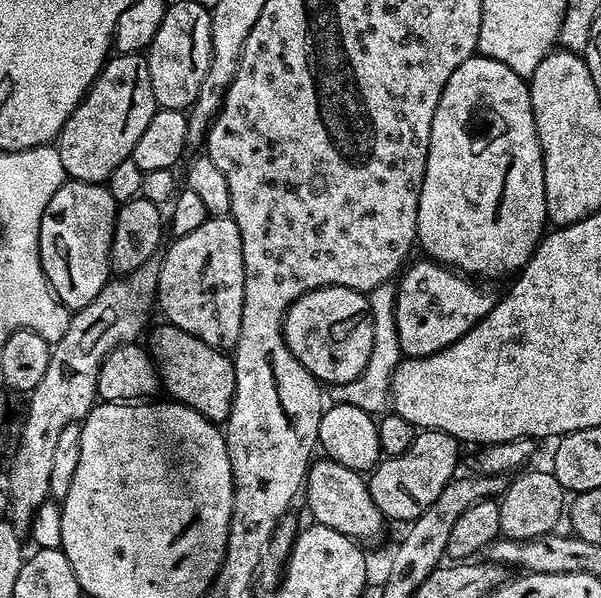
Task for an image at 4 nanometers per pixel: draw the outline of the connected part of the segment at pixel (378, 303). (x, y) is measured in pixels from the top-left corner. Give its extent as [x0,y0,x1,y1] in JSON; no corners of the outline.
[330,283,403,416]

